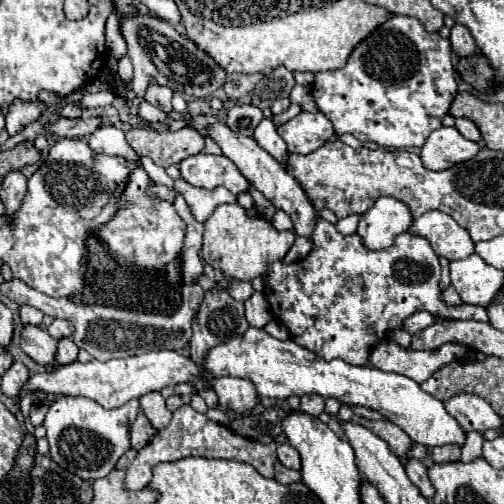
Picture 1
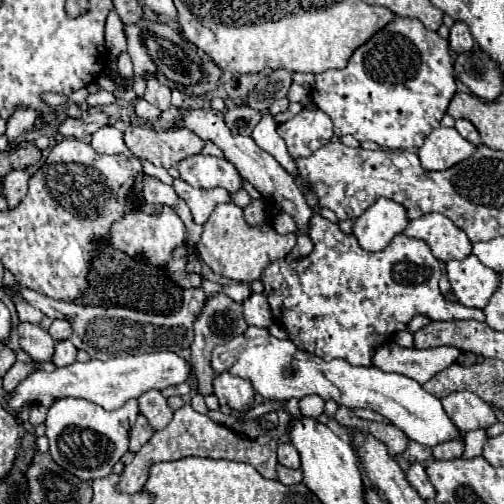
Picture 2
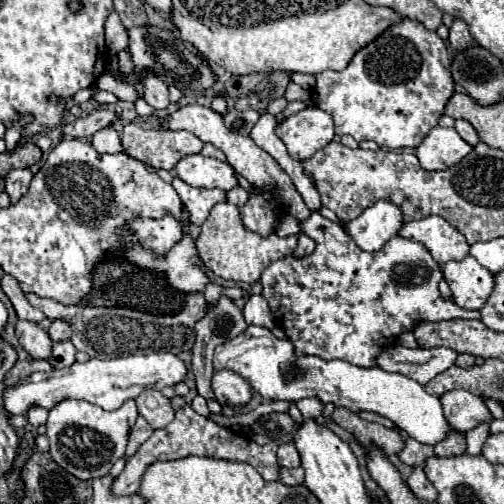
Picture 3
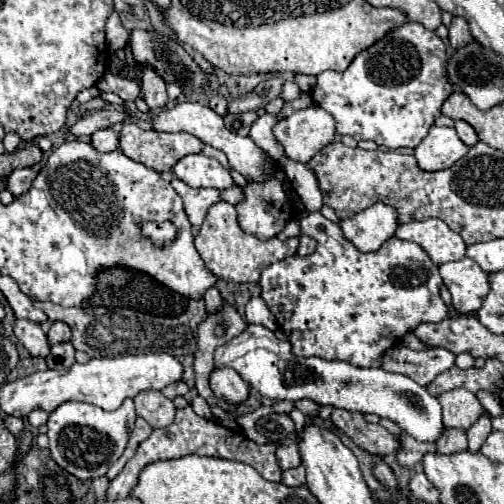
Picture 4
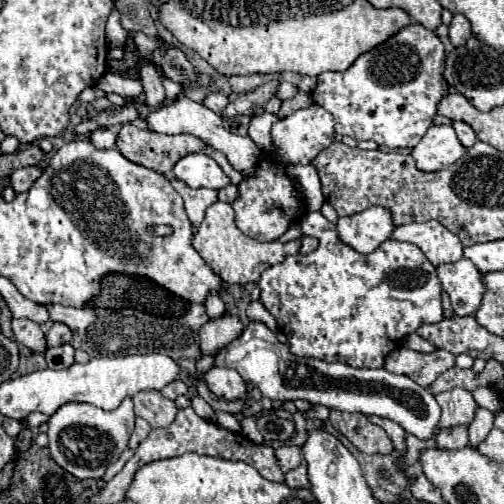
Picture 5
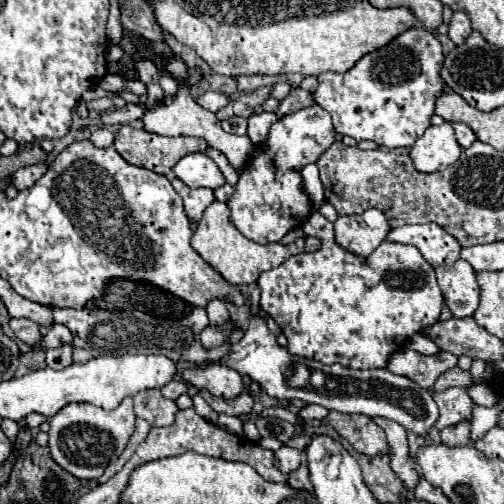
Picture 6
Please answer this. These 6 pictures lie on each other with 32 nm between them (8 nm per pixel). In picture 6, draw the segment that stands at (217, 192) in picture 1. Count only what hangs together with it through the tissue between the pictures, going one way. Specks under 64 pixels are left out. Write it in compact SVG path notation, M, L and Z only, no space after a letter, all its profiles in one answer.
M178 178L172 180L172 186L174 186L174 190L182 196L186 214L188 214L188 218L190 218L192 222L200 222L204 210L208 208L208 204L212 204L212 202L216 200L216 198L214 198L214 190L210 190L210 188L196 188L196 190L192 190L192 188L188 188L188 186L186 186L182 180L178 180Z

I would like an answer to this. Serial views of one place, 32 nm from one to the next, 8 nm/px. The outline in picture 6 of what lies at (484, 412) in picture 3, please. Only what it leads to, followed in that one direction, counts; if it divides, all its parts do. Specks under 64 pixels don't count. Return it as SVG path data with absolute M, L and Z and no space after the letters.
M450 388L450 390L438 392L438 394L432 392L432 396L440 408L440 418L436 422L438 430L442 430L446 426L456 426L456 424L472 418L474 402L464 388Z

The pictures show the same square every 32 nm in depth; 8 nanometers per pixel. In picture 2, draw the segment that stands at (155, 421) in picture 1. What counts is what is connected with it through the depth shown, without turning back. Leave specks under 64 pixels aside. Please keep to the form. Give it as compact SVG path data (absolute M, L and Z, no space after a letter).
M148 390L138 398L140 404L140 412L148 418L148 422L152 424L154 430L164 428L170 420L172 420L172 410L166 404L166 398L158 392L158 390Z

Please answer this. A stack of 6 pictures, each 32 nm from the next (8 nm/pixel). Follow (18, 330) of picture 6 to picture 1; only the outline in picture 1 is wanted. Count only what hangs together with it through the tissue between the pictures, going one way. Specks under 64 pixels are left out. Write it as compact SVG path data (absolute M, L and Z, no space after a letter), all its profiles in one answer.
M24 326L22 330L22 350L42 366L56 364L56 340L38 326Z

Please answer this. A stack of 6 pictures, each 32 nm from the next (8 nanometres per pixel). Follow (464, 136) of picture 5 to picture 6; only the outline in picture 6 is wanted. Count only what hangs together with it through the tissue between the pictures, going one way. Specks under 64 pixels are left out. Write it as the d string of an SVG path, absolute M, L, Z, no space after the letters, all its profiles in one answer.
M454 122L452 126L456 130L456 140L460 142L460 146L462 148L470 148L474 144L474 140L476 140L476 134L472 132L472 128L466 126L466 124L462 124L462 122Z

